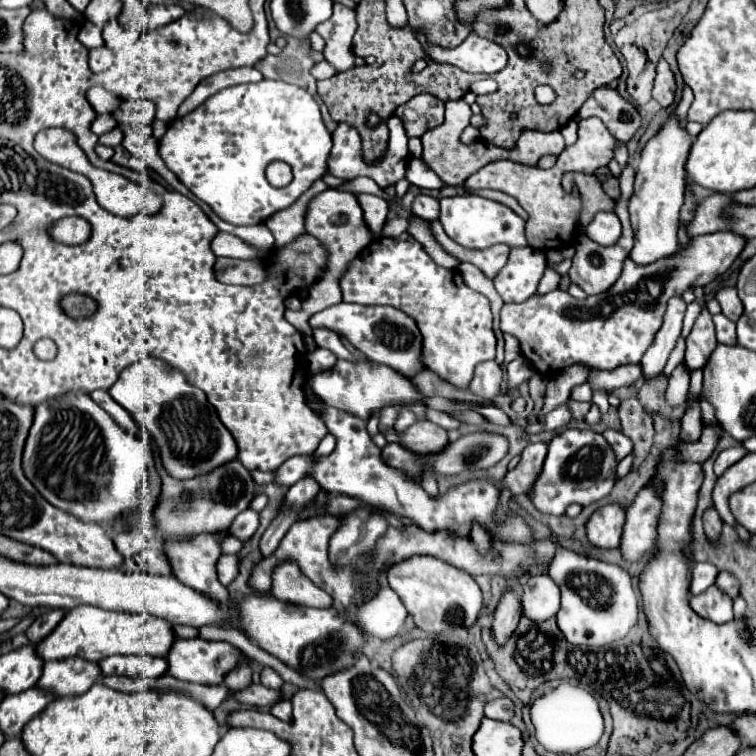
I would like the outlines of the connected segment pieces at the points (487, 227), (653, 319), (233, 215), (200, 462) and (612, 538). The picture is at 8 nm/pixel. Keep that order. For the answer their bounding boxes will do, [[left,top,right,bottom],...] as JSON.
[[440,195,528,249],[500,231,748,375],[158,79,332,225],[110,357,238,479],[586,503,626,549]]

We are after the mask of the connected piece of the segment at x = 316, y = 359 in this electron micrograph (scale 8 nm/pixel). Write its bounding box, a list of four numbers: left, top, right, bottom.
[308,349,338,373]

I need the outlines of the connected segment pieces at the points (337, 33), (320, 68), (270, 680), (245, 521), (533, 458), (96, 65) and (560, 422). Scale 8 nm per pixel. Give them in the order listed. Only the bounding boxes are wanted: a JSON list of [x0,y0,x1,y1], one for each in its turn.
[[318,3,356,37],[312,61,338,79],[260,667,284,689],[228,509,260,541],[500,443,548,495],[90,49,114,69],[544,405,572,431]]

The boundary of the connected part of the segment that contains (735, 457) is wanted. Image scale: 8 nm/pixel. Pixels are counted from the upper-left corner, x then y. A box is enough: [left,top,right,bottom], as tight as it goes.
[714,447,746,477]

